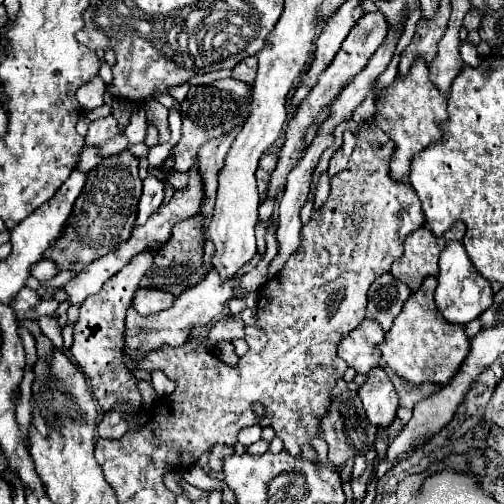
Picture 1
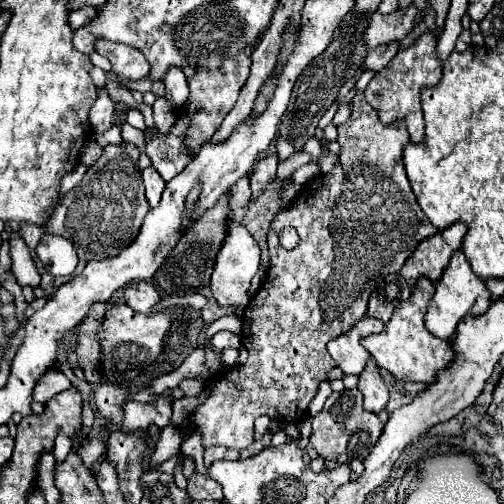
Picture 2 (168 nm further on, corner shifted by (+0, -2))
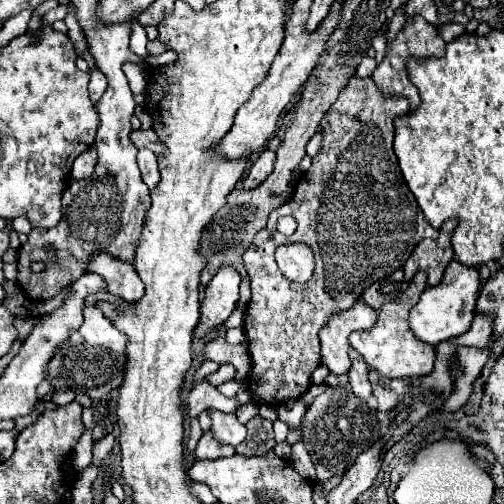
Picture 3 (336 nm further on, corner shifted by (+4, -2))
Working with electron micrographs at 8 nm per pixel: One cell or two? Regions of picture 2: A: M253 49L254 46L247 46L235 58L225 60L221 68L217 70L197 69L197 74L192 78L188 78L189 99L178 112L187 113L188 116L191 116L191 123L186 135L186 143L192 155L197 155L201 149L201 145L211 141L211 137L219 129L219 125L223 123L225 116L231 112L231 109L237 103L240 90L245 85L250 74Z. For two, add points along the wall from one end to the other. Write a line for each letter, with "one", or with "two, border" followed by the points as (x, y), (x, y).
A: one

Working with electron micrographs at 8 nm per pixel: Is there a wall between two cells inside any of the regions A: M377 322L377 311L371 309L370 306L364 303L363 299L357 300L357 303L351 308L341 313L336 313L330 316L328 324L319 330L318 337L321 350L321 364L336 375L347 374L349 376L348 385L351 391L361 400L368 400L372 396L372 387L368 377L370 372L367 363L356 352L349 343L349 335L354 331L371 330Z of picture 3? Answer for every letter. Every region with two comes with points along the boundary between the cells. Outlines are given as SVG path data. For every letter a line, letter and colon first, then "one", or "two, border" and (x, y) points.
A: two, border (351, 347), (347, 352), (350, 362), (347, 373)

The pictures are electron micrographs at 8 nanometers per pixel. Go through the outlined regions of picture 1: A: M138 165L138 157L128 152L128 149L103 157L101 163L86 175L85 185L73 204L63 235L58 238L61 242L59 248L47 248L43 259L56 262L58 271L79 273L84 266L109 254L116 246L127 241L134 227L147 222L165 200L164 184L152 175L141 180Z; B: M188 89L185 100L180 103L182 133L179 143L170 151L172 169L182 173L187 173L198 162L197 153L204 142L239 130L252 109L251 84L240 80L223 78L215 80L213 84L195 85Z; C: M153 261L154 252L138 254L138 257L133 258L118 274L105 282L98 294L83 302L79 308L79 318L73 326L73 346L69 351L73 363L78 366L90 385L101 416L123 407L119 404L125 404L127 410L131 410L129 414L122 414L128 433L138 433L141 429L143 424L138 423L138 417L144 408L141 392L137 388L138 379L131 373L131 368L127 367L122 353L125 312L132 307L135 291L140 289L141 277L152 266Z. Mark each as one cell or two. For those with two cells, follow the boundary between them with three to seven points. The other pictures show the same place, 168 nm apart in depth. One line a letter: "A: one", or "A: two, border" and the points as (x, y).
A: two, border (142, 180), (141, 194), (137, 204), (136, 226)
B: one
C: one

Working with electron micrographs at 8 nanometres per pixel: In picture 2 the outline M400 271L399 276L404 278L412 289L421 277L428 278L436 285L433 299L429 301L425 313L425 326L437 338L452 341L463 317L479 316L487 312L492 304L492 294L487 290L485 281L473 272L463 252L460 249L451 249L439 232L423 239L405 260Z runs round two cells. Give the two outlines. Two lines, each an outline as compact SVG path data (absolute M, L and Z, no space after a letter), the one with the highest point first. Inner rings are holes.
M438 232L418 244L411 256L403 263L399 276L404 278L412 289L421 277L428 278L436 284L441 279L452 255L454 250Z
M460 249L454 251L454 255L451 256L447 267L443 270L441 279L435 285L433 299L429 301L425 313L425 326L437 338L452 341L452 337L456 335L456 329L463 317L479 316L487 312L492 304L492 294L487 290L485 281L473 272L467 258Z

